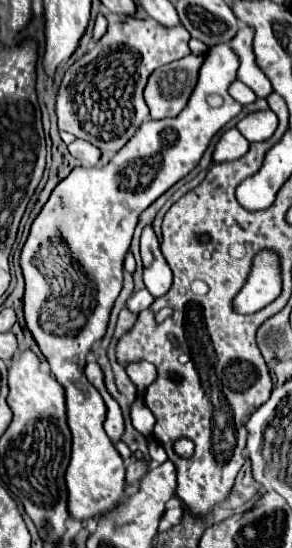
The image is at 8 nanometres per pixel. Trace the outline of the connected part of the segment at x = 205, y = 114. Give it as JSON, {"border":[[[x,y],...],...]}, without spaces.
{"border":[[[242,25],[230,45],[224,43],[208,49],[200,67],[198,85],[178,117],[144,123],[112,161],[100,169],[74,167],[72,173],[56,185],[48,203],[34,219],[22,249],[20,265],[26,279],[26,325],[66,391],[68,425],[72,431],[72,459],[66,469],[66,487],[72,519],[98,519],[120,505],[124,497],[124,461],[102,427],[106,405],[98,389],[88,383],[84,365],[94,341],[102,339],[106,333],[112,305],[122,289],[124,257],[138,215],[176,181],[188,175],[198,165],[210,139],[240,113],[242,105],[228,95],[230,83],[236,79],[238,59],[238,79],[246,83],[256,97],[268,97],[274,91],[252,57],[252,39],[254,29]]]}

